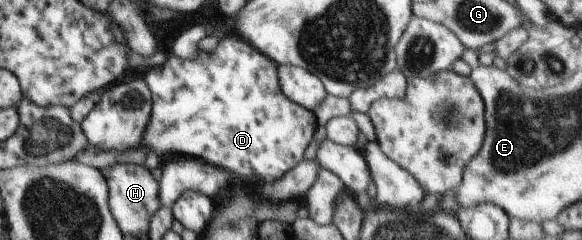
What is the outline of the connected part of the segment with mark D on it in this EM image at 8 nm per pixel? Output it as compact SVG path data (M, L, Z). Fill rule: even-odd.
M229 32L225 36L227 38L219 42L211 56L201 52L193 62L171 56L163 66L151 68L147 72L147 84L153 92L153 114L143 134L141 148L121 152L102 151L100 148L87 146L72 160L101 171L118 164L144 165L147 152L155 152L159 158L179 154L183 157L201 158L241 178L257 178L255 184L273 182L295 168L303 160L318 128L316 114L285 96L279 84L278 65L274 60L259 52L235 32Z

